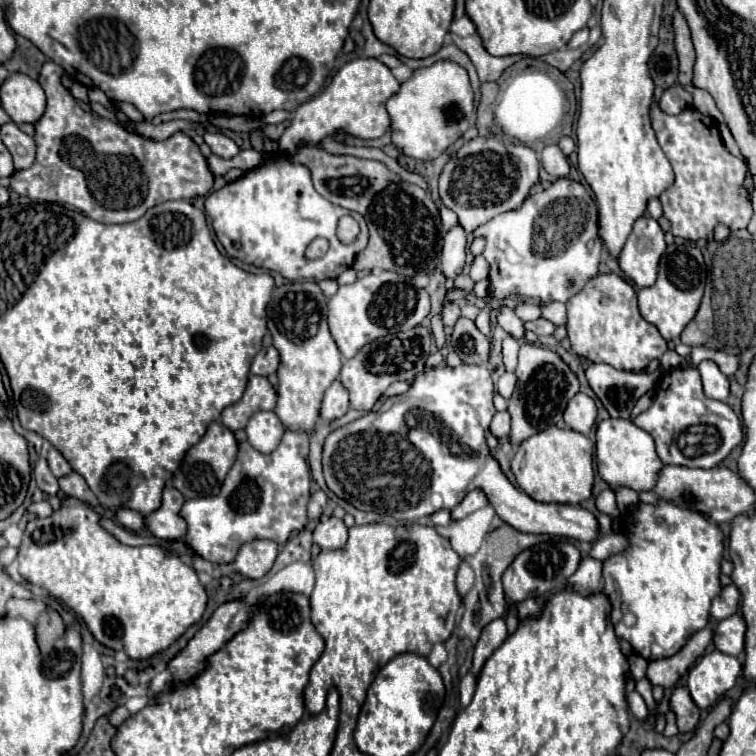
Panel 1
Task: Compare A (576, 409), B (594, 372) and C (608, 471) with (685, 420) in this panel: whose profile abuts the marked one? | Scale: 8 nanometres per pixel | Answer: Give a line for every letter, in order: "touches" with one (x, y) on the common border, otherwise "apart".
A: apart
B: touches (659, 381)
C: touches (653, 441)

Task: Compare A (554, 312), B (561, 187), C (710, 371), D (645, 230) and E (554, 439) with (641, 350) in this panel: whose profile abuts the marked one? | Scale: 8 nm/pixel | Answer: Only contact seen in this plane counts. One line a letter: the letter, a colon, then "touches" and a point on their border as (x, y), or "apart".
A: touches (566, 312)
B: touches (582, 287)
C: apart
D: touches (631, 282)
E: apart

